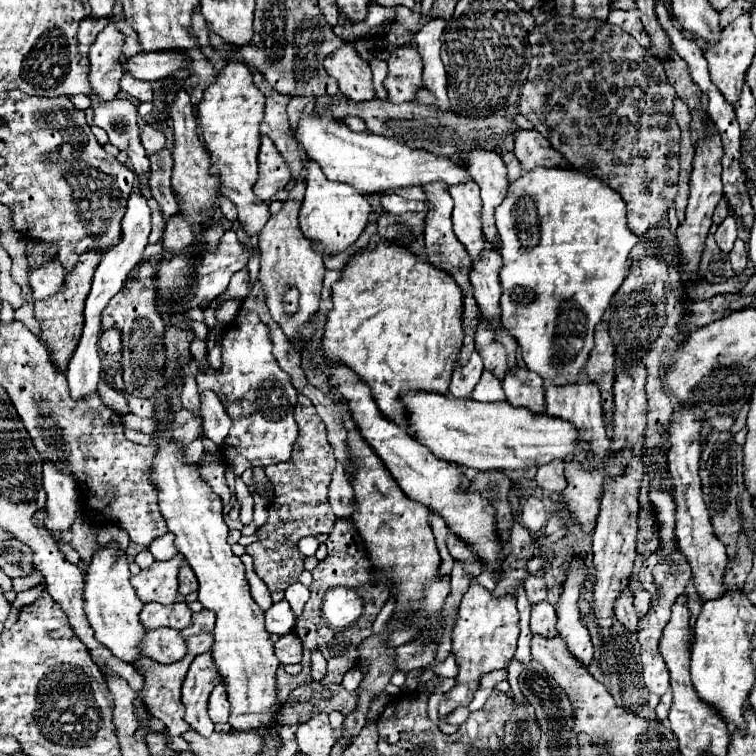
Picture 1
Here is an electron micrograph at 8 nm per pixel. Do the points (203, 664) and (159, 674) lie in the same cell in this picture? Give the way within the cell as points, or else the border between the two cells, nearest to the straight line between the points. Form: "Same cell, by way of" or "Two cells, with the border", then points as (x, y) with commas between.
Two cells, with the border (191, 728), (190, 724), (184, 719), (185, 707), (181, 700), (182, 683), (184, 683), (186, 673), (188, 673), (194, 657), (205, 652), (211, 652)

